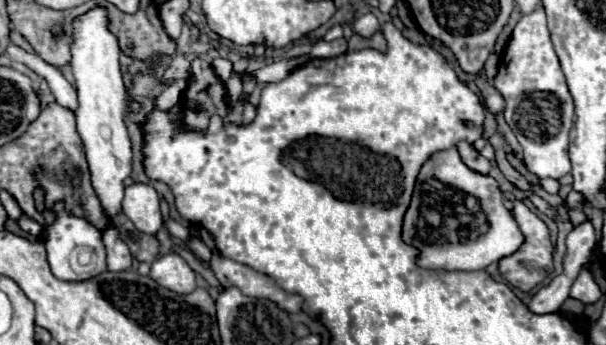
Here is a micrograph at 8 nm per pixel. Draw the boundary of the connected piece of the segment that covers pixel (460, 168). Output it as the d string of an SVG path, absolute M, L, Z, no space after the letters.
M455 146L435 152L419 170L413 200L403 222L403 240L421 252L417 264L429 270L483 270L489 264L515 254L525 242L515 218L503 204L497 180L467 168Z

